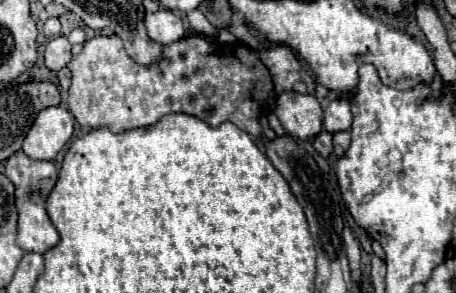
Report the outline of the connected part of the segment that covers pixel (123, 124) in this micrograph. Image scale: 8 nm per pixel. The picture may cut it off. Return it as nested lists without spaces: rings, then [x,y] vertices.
[[[93,36],[85,40],[81,54],[73,56],[67,68],[73,74],[73,84],[69,88],[69,110],[75,114],[75,120],[85,128],[101,128],[107,126],[111,132],[123,132],[131,128],[151,126],[163,114],[185,112],[203,118],[211,126],[219,126],[221,122],[235,122],[241,130],[247,130],[253,138],[261,134],[259,114],[263,112],[269,98],[275,98],[283,90],[295,90],[301,94],[315,92],[315,80],[305,72],[303,64],[295,58],[291,48],[275,46],[265,52],[251,50],[243,44],[219,44],[203,36],[187,36],[179,42],[173,42],[163,48],[163,58],[155,66],[139,66],[133,62],[123,50],[123,42],[119,36]]]

